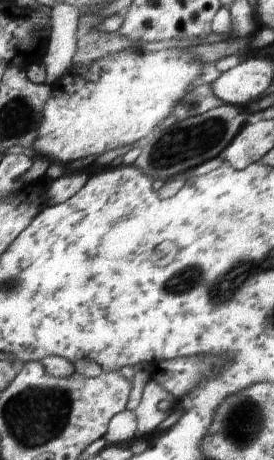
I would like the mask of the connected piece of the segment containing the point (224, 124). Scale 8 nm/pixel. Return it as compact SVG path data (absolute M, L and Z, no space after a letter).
M230 103L176 122L152 136L133 165L145 172L146 177L162 181L168 181L182 172L191 172L197 165L220 155L230 145L240 128L247 123L249 113L247 108Z

